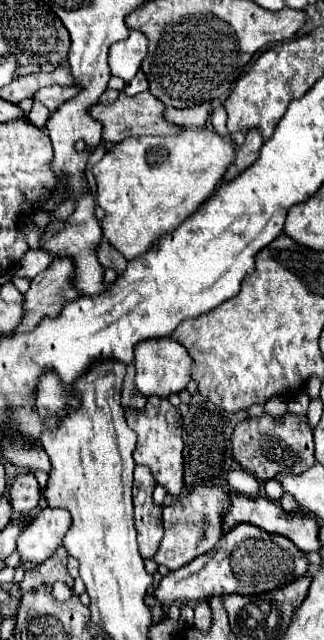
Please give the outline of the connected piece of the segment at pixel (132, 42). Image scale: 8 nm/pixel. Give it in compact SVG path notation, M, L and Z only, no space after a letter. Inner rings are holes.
M130 30L130 36L110 46L110 70L122 80L132 80L146 56L148 38L140 30Z

